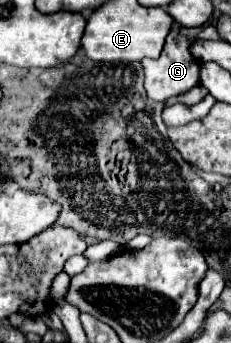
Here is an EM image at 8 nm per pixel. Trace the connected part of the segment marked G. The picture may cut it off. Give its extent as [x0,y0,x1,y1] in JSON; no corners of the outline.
[141,28,201,102]

